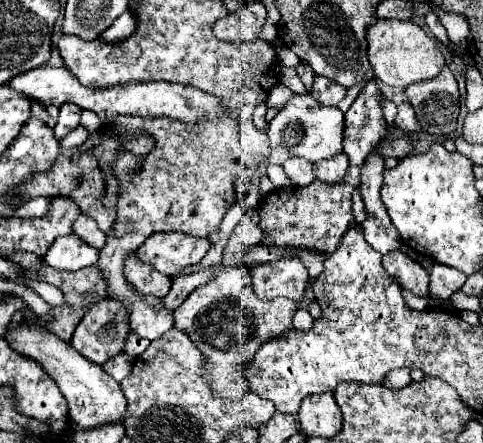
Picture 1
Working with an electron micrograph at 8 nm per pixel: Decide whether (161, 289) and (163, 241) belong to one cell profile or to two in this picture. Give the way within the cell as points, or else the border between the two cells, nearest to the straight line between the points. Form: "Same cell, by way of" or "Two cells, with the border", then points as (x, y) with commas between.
Two cells, with the border (133, 254), (137, 261), (150, 265), (154, 270), (167, 274), (172, 278)

